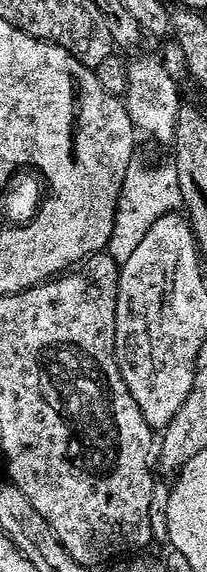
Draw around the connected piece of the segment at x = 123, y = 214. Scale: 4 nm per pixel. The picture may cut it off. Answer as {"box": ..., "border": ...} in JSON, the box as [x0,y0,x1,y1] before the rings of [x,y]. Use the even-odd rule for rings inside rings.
{"box":[105,160,180,263],"border":[[[132,160],[129,168],[123,177],[121,184],[121,192],[119,198],[115,202],[115,219],[113,220],[113,230],[105,247],[106,253],[113,256],[113,260],[122,263],[129,260],[129,255],[137,249],[137,244],[141,244],[145,232],[149,232],[149,228],[153,228],[153,224],[157,224],[157,220],[161,220],[161,216],[172,213],[180,205],[179,197],[179,181],[177,180],[177,168],[174,161],[159,162],[156,166],[146,166],[140,160]]]}

